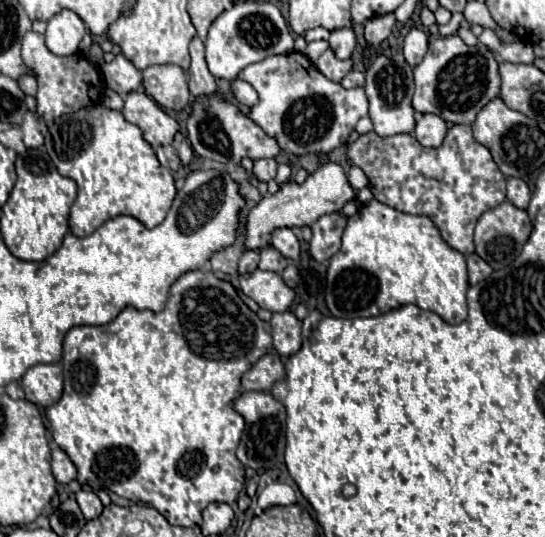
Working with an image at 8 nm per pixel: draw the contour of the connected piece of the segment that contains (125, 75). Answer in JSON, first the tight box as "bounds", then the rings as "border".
{"bounds":[102,54,142,96],"border":[[[124,54],[114,56],[112,62],[102,66],[102,78],[106,88],[118,92],[120,96],[138,90],[142,84],[142,72]]]}

